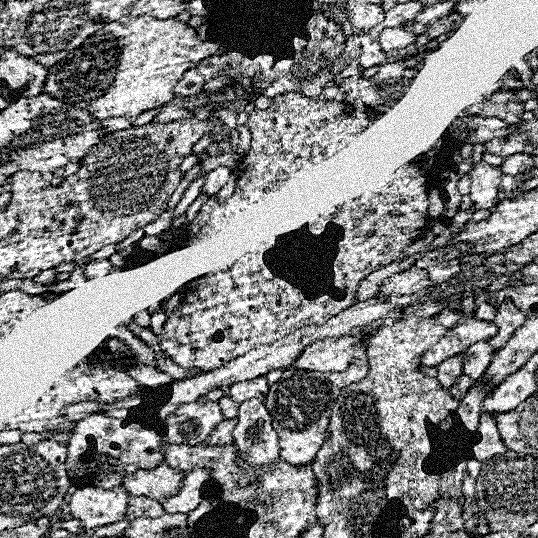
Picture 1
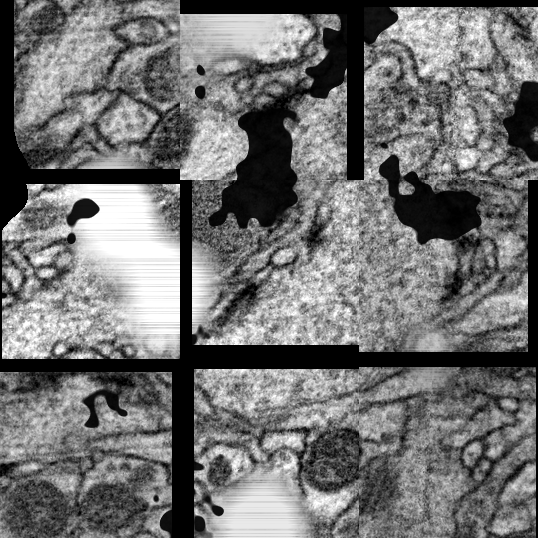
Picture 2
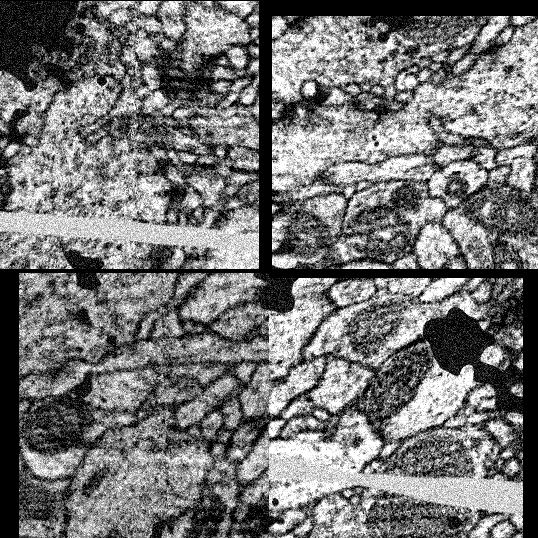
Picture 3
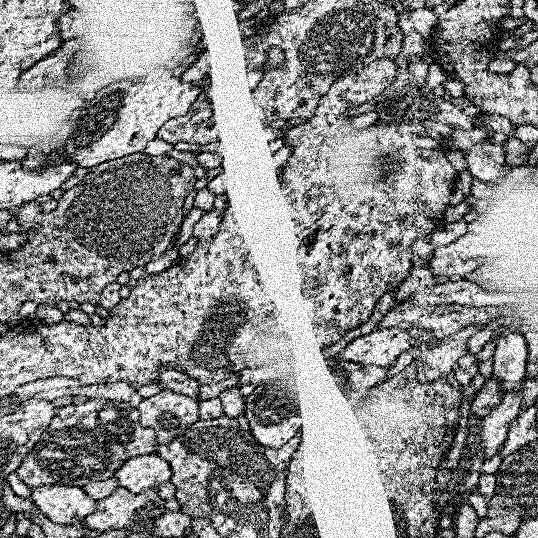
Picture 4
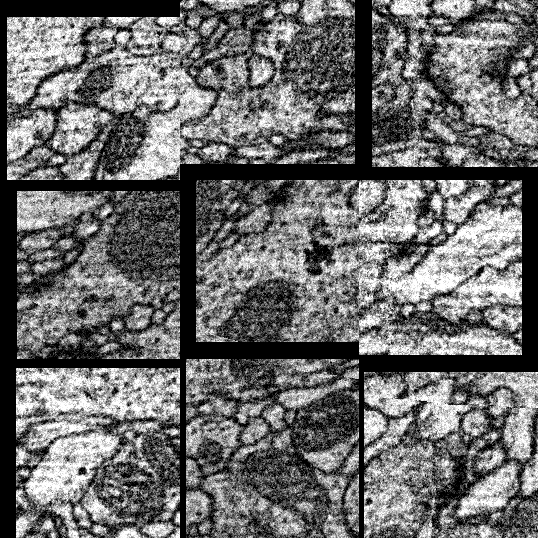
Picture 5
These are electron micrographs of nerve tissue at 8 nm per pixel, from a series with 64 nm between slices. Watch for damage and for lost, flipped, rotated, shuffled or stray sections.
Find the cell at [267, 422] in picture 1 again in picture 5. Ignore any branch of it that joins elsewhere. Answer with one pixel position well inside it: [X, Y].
[274, 414]

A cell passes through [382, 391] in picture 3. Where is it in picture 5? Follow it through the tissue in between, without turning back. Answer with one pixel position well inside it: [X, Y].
[150, 146]

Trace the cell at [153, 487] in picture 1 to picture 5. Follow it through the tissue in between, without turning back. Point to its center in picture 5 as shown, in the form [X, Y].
[191, 506]

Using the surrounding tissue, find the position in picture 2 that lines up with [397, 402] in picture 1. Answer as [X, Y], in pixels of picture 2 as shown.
[420, 477]

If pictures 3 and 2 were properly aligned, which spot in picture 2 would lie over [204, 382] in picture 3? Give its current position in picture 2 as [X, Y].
[468, 411]

